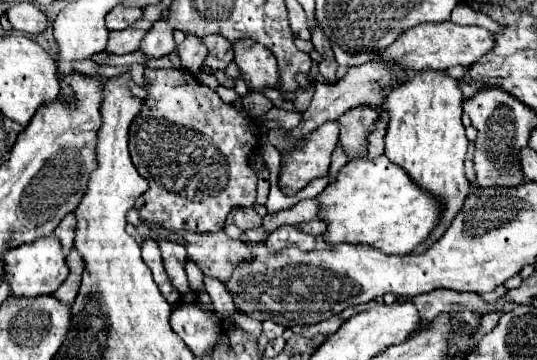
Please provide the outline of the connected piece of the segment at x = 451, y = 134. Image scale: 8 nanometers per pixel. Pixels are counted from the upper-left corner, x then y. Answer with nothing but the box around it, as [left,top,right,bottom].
[380,70,470,252]

